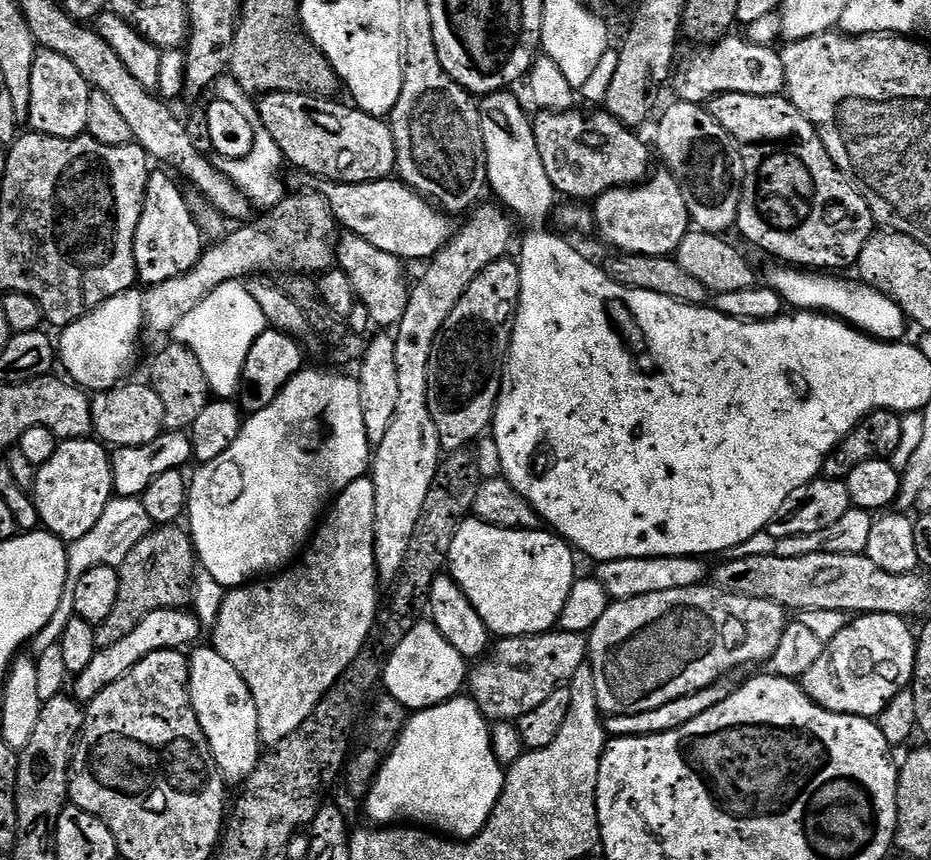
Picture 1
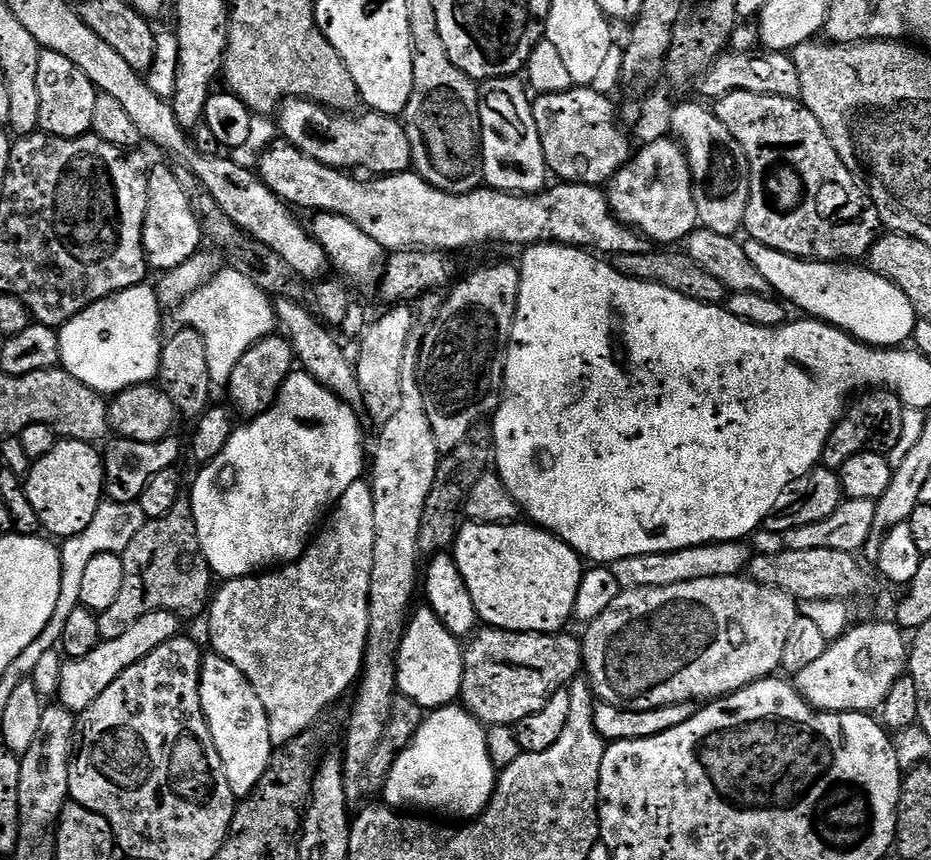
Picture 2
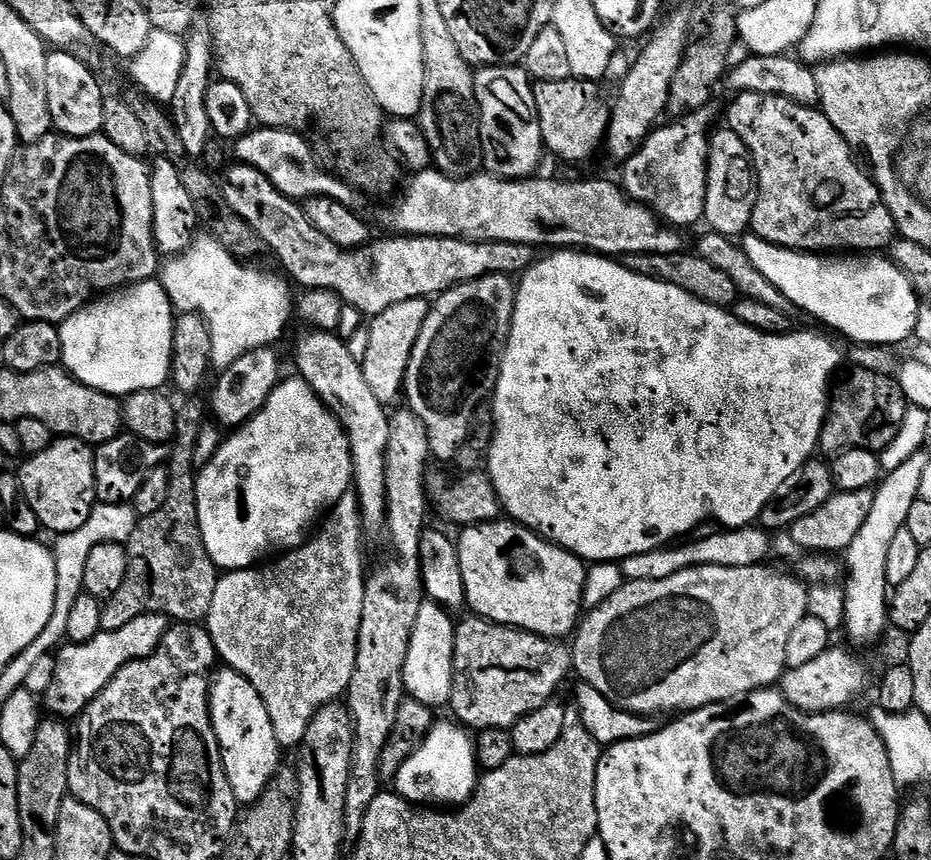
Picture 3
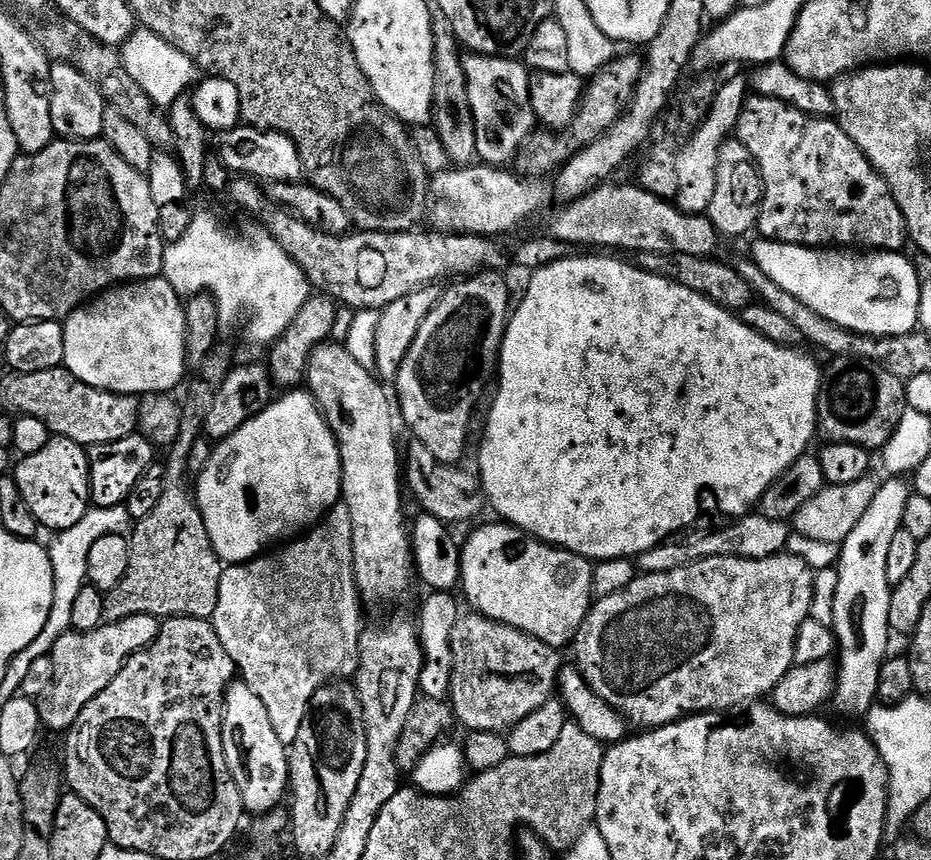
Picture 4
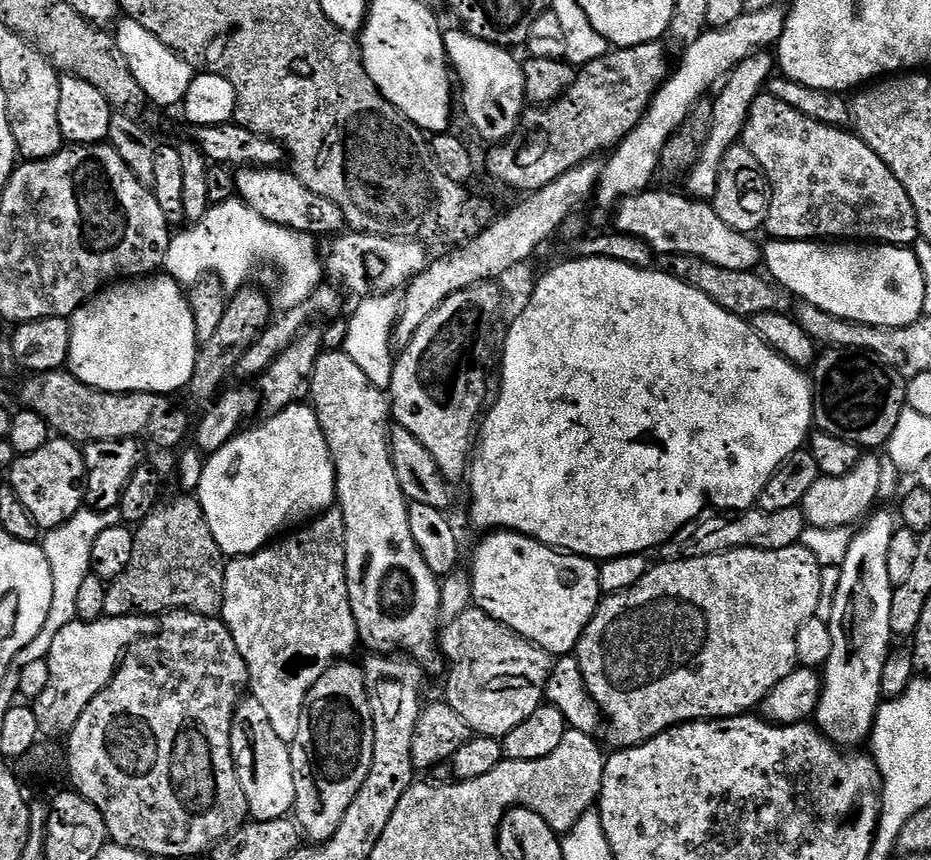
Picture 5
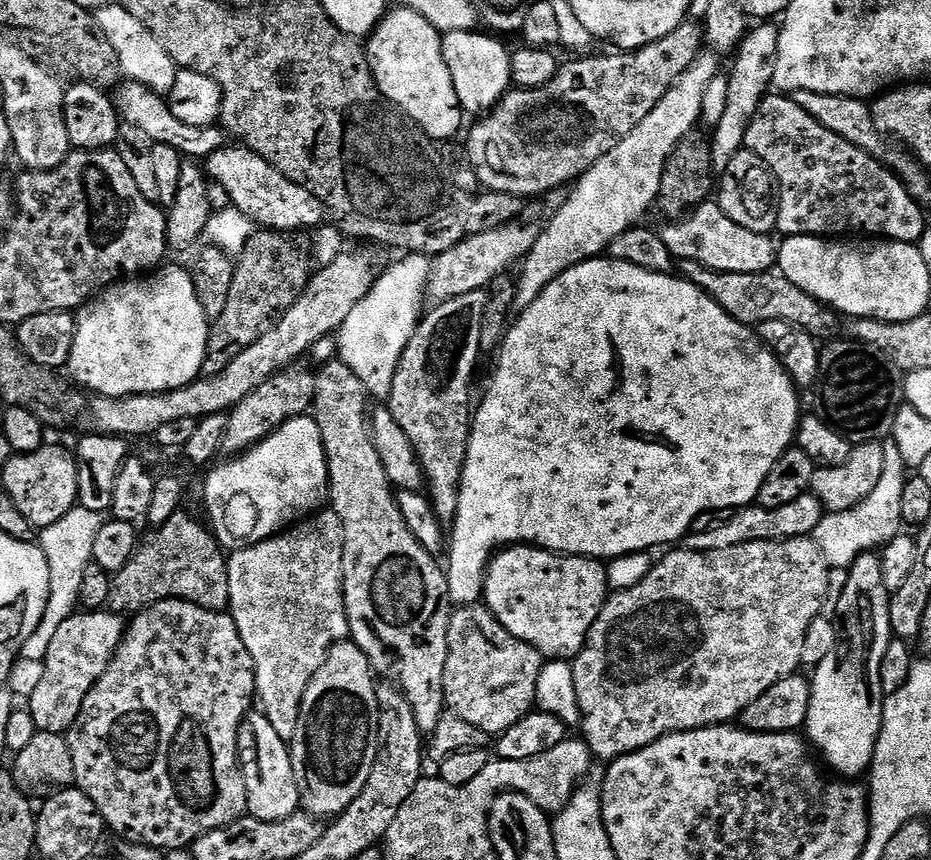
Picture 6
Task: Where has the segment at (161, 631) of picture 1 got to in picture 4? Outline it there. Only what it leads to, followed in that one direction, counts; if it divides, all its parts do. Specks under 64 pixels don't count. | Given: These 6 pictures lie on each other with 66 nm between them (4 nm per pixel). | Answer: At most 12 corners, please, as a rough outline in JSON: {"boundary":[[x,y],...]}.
{"boundary":[[155,616],[56,637],[40,723],[67,733],[135,652]]}

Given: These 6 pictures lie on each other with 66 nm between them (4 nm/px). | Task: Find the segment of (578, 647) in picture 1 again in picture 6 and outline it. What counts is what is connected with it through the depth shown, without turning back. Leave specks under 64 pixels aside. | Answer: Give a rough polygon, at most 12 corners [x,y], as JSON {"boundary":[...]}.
{"boundary":[[479,603],[448,627],[444,703],[499,734],[546,660]]}

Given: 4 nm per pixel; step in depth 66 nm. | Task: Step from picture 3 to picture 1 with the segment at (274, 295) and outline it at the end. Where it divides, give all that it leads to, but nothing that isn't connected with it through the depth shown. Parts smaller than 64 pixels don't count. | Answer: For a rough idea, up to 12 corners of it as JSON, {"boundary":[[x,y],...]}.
{"boundary":[[231,280],[202,298],[174,340],[202,362],[211,395],[239,393],[262,306]]}

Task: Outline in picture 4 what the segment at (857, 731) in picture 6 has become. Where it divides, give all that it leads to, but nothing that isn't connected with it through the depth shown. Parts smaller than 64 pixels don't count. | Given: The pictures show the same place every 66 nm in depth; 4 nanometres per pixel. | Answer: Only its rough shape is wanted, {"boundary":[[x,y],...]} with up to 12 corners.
{"boundary":[[885,479],[838,552],[834,705],[877,703],[892,588],[886,554],[910,488]]}

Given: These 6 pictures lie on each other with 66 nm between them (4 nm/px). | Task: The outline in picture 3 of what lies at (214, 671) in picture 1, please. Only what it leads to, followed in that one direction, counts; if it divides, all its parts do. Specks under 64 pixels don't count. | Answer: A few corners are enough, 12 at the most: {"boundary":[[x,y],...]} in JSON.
{"boundary":[[224,666],[208,709],[237,805],[282,764],[258,690]]}

